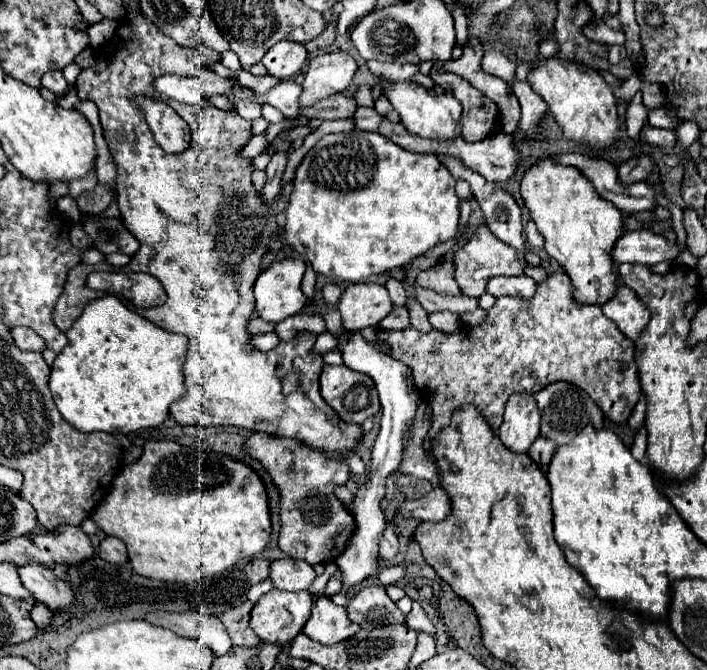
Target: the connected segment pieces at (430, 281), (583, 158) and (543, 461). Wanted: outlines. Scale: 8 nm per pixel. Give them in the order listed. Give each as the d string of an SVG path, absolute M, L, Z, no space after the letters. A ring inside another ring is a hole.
M443 260L439 262L437 266L425 270L425 272L419 272L417 276L417 284L421 288L429 288L429 290L435 290L437 294L449 294L449 296L459 296L461 290L459 290L459 284L455 282L455 266L451 260Z
M561 154L557 156L559 164L571 164L579 168L595 186L601 198L613 202L619 210L639 212L639 210L655 210L655 186L643 182L637 184L621 184L617 180L617 168L607 160L597 160L587 154Z
M539 438L539 440L535 440L535 442L531 444L531 448L529 448L527 454L529 454L541 468L545 468L545 466L549 464L549 460L551 460L555 448L557 448L557 446L555 446L551 440Z

